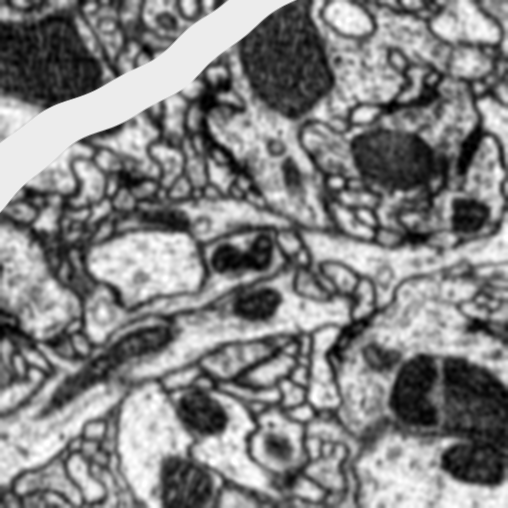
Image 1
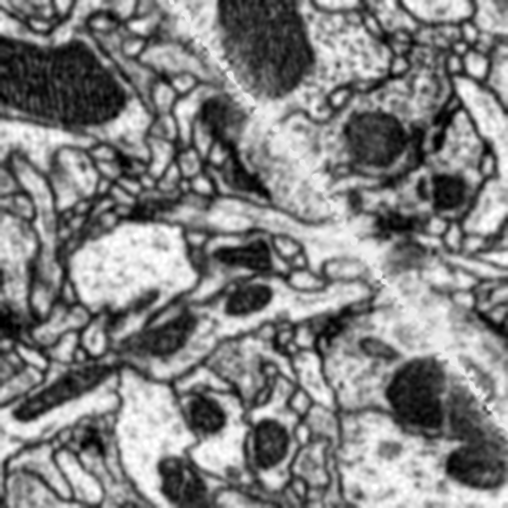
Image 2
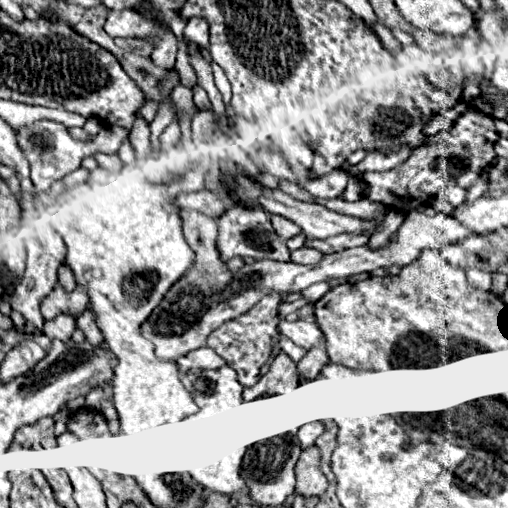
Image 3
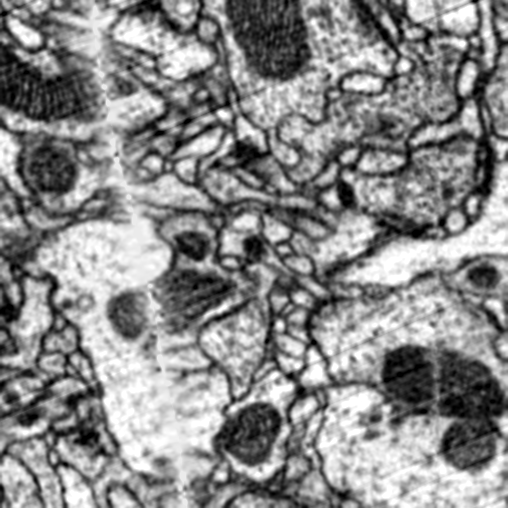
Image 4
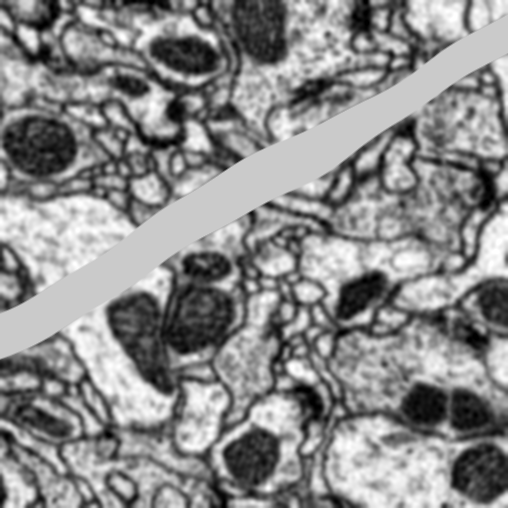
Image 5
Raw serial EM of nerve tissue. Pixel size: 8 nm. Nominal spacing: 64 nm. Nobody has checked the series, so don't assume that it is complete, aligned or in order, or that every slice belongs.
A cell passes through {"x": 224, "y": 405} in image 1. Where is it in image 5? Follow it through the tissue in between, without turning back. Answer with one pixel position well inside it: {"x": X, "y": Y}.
{"x": 196, "y": 432}

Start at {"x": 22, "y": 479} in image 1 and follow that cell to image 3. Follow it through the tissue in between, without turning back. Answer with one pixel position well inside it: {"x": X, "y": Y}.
{"x": 41, "y": 437}

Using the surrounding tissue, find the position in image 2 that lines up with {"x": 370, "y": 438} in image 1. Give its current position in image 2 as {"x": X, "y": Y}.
{"x": 364, "y": 431}

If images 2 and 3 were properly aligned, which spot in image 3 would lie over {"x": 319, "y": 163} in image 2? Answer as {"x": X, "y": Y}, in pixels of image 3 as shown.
{"x": 338, "y": 154}

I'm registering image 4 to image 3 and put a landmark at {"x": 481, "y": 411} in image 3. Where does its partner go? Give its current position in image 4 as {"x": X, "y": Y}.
{"x": 469, "y": 383}

